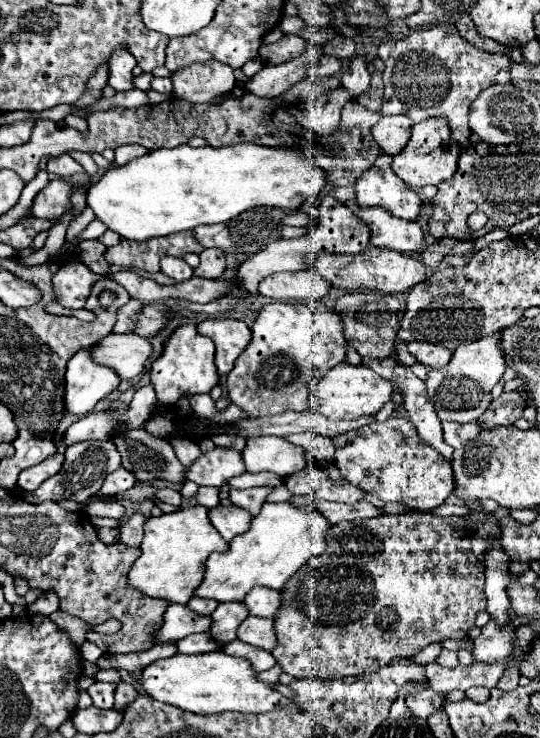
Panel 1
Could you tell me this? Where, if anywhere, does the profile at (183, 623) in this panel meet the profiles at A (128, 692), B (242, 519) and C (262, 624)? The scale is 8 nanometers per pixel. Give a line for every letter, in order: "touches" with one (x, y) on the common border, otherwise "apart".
A: apart
B: apart
C: apart

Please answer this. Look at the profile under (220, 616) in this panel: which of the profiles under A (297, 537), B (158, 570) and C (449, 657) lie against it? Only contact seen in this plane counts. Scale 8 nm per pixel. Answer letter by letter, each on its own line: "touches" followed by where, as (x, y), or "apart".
A: touches (232, 601)
B: apart
C: apart

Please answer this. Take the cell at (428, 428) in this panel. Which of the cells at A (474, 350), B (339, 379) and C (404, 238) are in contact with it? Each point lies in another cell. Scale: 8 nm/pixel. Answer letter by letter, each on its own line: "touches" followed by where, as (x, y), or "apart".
A: touches (430, 401)
B: touches (380, 376)
C: apart

